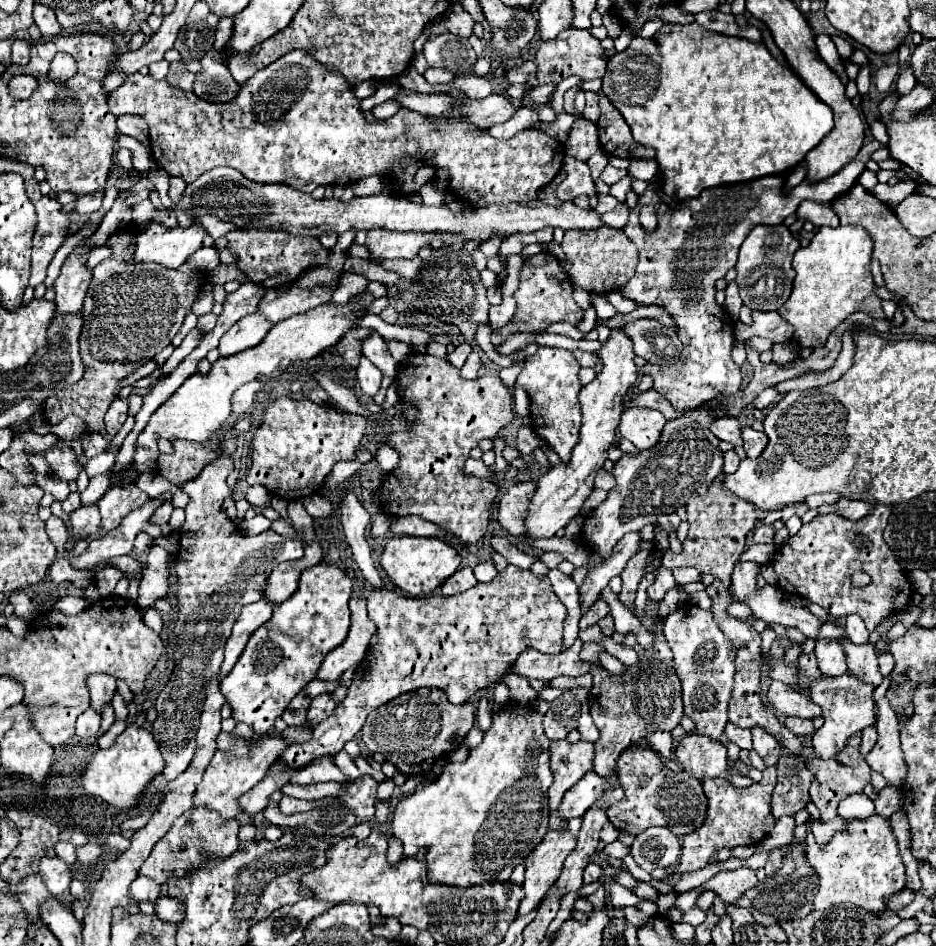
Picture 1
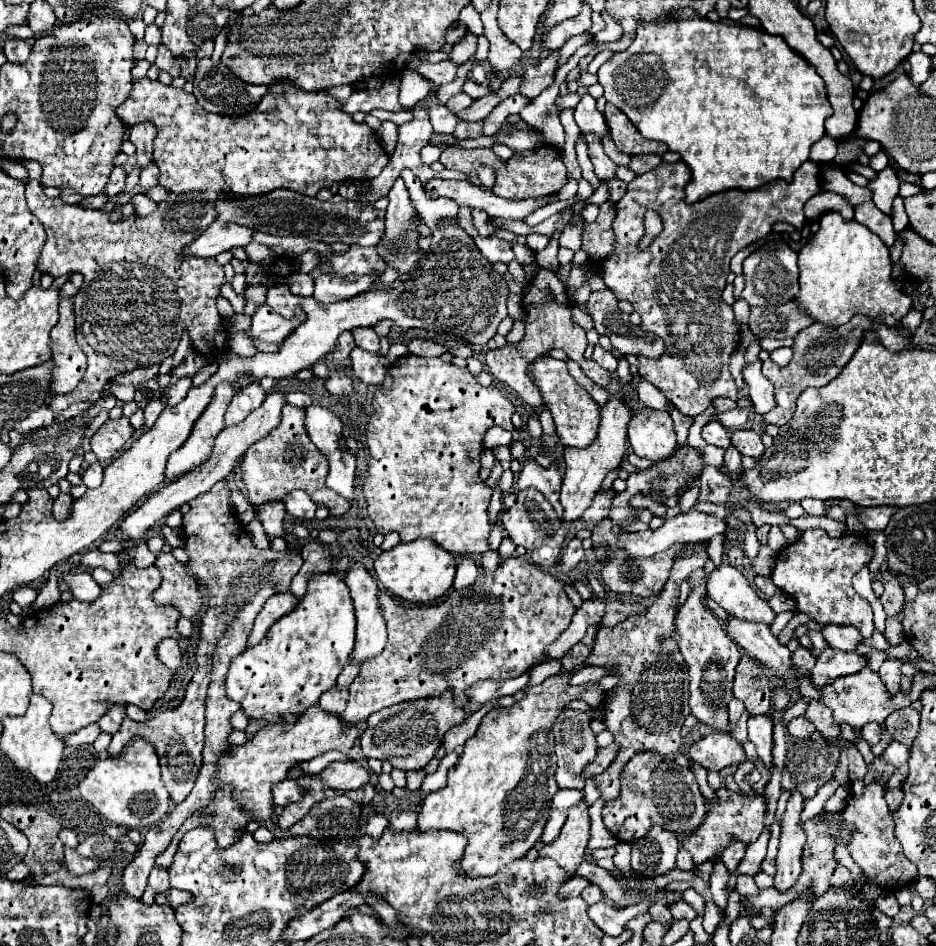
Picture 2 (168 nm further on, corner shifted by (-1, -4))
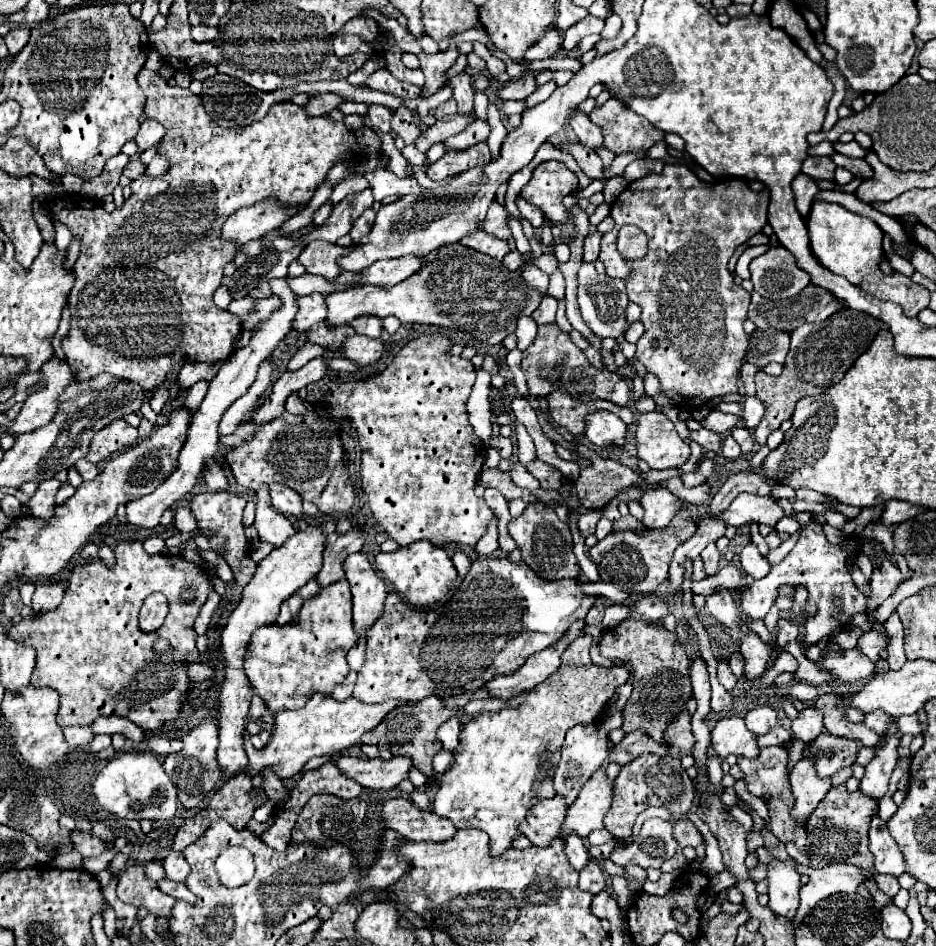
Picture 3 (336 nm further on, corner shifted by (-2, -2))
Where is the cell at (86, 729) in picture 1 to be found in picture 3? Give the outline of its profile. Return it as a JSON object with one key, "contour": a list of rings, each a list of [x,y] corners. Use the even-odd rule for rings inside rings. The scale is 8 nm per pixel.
{"contour":[[[66,727],[64,737],[66,737],[68,745],[82,747],[82,745],[88,745],[94,739],[94,733],[92,733],[90,727]]]}

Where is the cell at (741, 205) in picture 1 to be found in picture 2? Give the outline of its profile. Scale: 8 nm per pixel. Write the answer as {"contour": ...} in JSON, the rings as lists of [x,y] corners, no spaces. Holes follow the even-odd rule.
{"contour":[[[807,161],[803,167],[797,169],[793,183],[787,181],[773,181],[763,187],[751,189],[751,191],[723,191],[713,197],[707,197],[703,201],[697,201],[693,205],[685,203],[685,187],[691,181],[689,167],[679,163],[661,163],[657,169],[647,171],[643,175],[637,175],[629,185],[623,199],[615,205],[617,213],[613,219],[613,233],[615,233],[615,251],[607,255],[601,261],[599,275],[603,277],[605,285],[615,291],[619,299],[627,299],[633,303],[635,311],[641,315],[643,323],[641,329],[645,333],[655,333],[665,341],[665,351],[659,359],[647,359],[639,355],[639,375],[655,385],[667,401],[671,401],[683,415],[699,415],[703,413],[713,399],[717,397],[729,397],[737,401],[737,385],[729,373],[729,357],[739,345],[739,327],[733,317],[731,305],[727,305],[721,297],[725,289],[725,279],[729,275],[729,261],[731,257],[747,247],[749,243],[763,239],[771,233],[773,223],[787,221],[797,231],[803,229],[806,223],[804,205],[819,191],[823,189],[821,177],[819,177],[819,163]],[[645,211],[657,211],[663,221],[663,231],[651,241],[649,249],[639,251],[637,243],[639,237],[645,235],[643,217]]]}

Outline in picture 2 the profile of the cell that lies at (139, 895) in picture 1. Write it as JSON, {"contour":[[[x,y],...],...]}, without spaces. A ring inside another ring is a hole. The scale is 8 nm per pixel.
{"contour":[[[155,867],[155,869],[151,871],[147,883],[149,883],[157,893],[159,893],[159,891],[167,891],[167,889],[171,887],[171,885],[169,885],[169,873],[167,873],[167,869]]]}

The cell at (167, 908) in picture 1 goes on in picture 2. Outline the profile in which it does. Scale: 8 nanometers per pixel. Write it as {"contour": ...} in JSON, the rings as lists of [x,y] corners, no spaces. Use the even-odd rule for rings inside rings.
{"contour":[[[173,887],[155,895],[155,903],[159,903],[159,905],[171,905],[173,909],[179,907],[179,905],[191,903],[191,901],[193,901],[193,895],[191,893],[181,891],[181,889],[173,889]]]}

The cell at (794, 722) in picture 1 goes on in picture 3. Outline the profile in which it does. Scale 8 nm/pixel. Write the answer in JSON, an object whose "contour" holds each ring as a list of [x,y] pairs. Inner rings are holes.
{"contour":[[[806,707],[804,711],[798,713],[798,717],[792,721],[792,733],[796,739],[808,743],[812,741],[816,735],[820,735],[824,731],[822,725],[822,713],[814,711],[814,707]]]}

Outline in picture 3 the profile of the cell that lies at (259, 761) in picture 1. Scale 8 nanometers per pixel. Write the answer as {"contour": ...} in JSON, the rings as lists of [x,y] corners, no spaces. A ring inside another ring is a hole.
{"contour":[[[316,693],[302,709],[276,713],[274,733],[266,747],[256,749],[256,747],[250,747],[250,741],[246,741],[244,747],[246,747],[246,753],[250,755],[246,773],[252,779],[254,787],[264,785],[264,777],[262,777],[264,767],[272,767],[272,771],[276,771],[276,775],[280,779],[290,779],[302,771],[302,767],[308,759],[320,757],[320,755],[334,755],[334,753],[340,753],[340,751],[352,747],[354,743],[358,743],[362,733],[374,729],[384,719],[384,715],[398,705],[400,703],[396,703],[396,701],[386,701],[380,705],[366,705],[366,703],[356,701],[354,697],[340,703],[340,701],[332,699],[332,695]]]}

